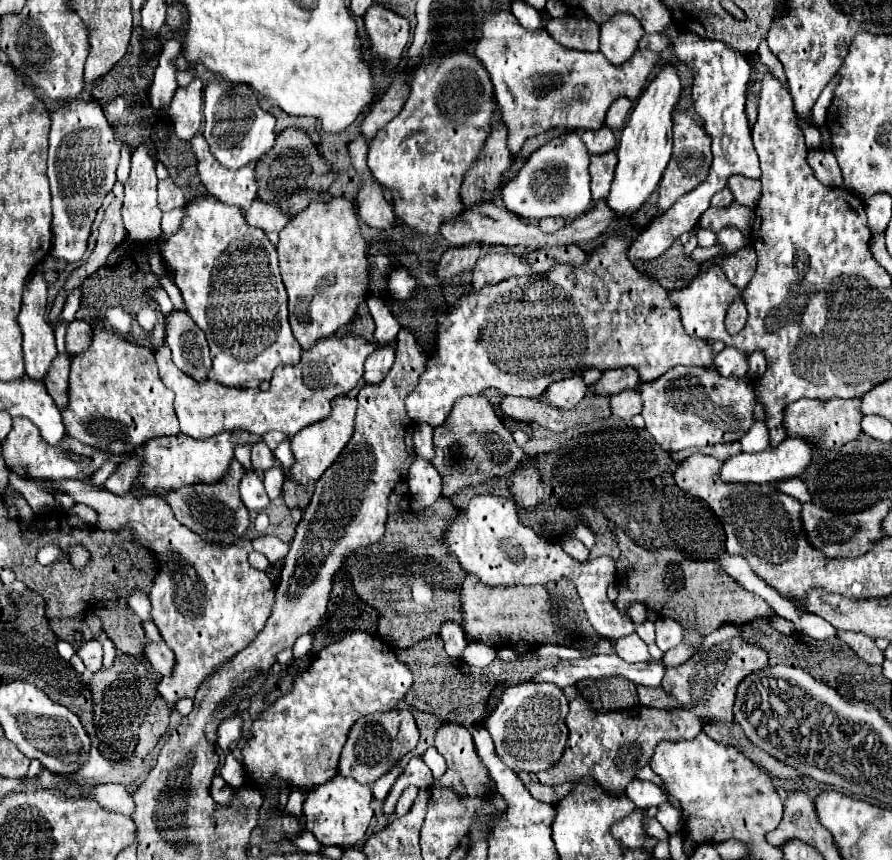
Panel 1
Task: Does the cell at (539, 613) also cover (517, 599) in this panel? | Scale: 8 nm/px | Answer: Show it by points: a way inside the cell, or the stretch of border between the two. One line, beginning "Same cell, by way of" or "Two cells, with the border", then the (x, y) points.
Same cell, by way of (528, 609)

